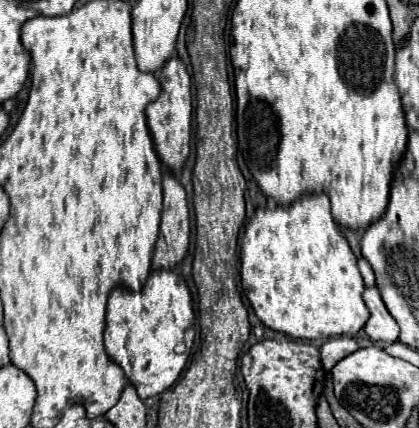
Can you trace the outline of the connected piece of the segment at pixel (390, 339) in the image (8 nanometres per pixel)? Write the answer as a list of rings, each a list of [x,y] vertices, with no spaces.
[[[376,285],[366,287],[364,291],[364,303],[370,309],[370,319],[364,325],[364,331],[368,333],[368,337],[372,341],[386,341],[386,343],[394,343],[398,341],[400,335],[400,327],[396,325],[396,319],[388,313],[380,291]]]

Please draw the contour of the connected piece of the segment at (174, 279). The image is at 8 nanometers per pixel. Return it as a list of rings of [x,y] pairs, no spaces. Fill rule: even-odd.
[[[172,269],[152,271],[140,293],[134,293],[122,285],[112,289],[106,307],[104,347],[112,361],[124,369],[140,399],[164,393],[180,377],[192,351],[194,319],[196,317],[188,285]],[[180,343],[184,343],[182,353],[176,351]]]

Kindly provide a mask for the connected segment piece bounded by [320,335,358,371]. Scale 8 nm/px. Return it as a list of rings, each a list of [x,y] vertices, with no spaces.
[[[342,335],[342,337],[332,337],[328,339],[322,349],[320,349],[320,355],[322,355],[322,365],[326,371],[330,371],[340,359],[344,359],[346,355],[354,353],[358,349],[358,343],[354,337],[350,335]]]

